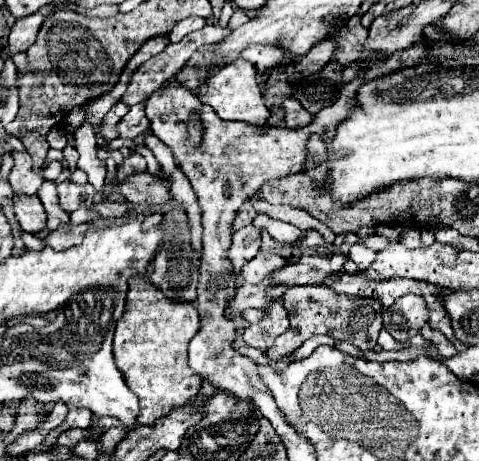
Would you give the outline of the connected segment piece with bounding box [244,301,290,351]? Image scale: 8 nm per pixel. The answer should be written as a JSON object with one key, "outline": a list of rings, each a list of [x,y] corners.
{"outline":[[[280,301],[272,303],[266,309],[266,319],[250,325],[244,331],[244,343],[250,347],[256,347],[260,351],[268,351],[274,345],[274,339],[278,335],[286,333],[288,327],[290,327],[290,321],[288,321],[288,313],[286,313],[284,305]]]}

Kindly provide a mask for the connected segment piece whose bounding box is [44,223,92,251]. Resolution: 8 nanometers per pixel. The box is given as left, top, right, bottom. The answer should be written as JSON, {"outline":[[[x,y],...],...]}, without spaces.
{"outline":[[[84,223],[84,225],[70,225],[70,227],[62,227],[62,231],[54,231],[50,233],[44,241],[54,247],[54,249],[68,249],[68,247],[74,247],[74,245],[80,245],[82,239],[84,239],[84,233],[90,229],[92,225],[90,223]]]}

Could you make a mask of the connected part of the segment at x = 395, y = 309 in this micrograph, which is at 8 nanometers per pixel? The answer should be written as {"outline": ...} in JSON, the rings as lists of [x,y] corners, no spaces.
{"outline":[[[406,295],[400,297],[392,307],[382,311],[384,329],[396,339],[406,341],[420,331],[420,327],[428,321],[428,309],[424,297]]]}

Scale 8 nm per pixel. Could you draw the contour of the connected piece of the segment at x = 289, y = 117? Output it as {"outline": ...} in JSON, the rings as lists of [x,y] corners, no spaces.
{"outline":[[[288,99],[284,101],[284,121],[286,121],[286,127],[288,129],[298,129],[298,127],[306,127],[312,123],[312,115],[296,101],[296,99]]]}

